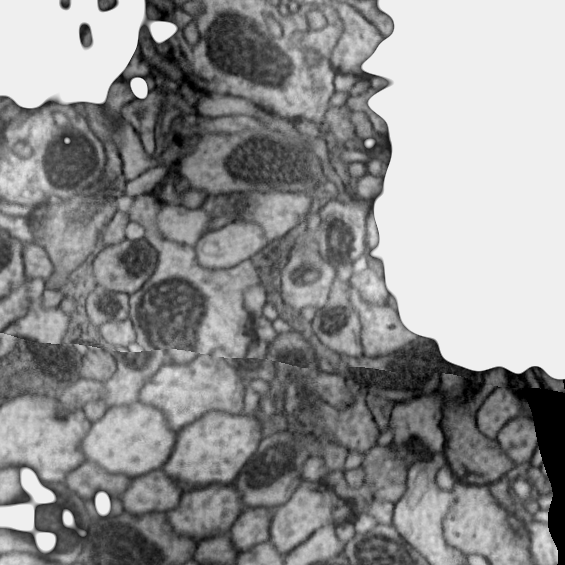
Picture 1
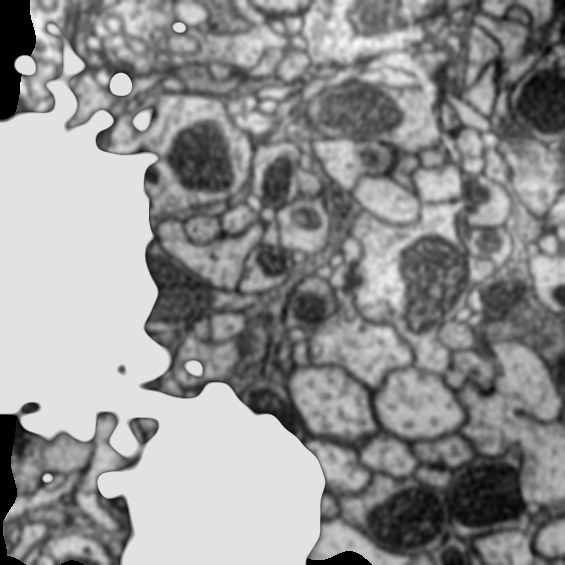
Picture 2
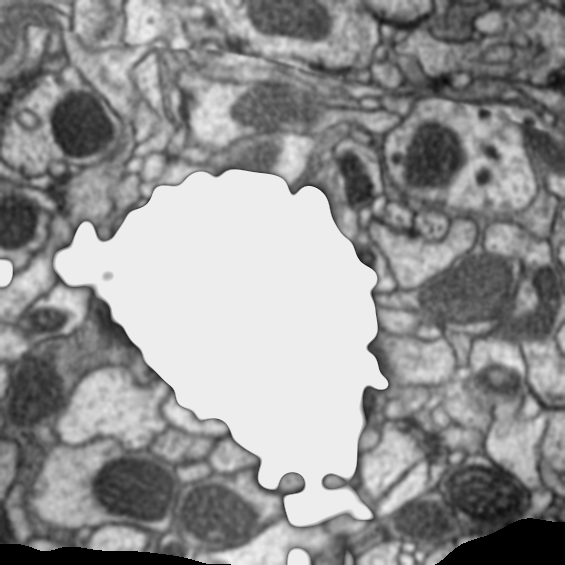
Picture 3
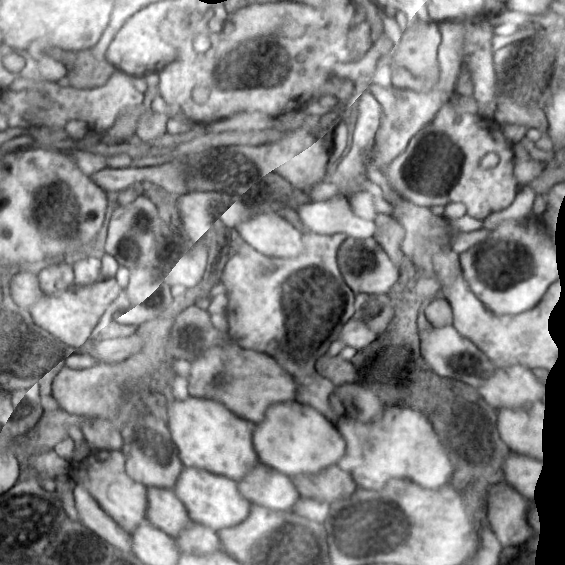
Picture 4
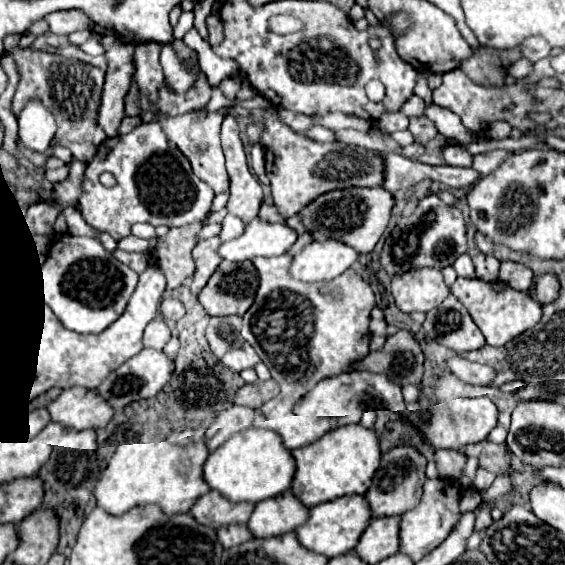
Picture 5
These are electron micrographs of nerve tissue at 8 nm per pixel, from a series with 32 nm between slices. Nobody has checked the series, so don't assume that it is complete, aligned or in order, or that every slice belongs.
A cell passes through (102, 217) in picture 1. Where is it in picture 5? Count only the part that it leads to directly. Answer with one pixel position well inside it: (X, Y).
(172, 254)

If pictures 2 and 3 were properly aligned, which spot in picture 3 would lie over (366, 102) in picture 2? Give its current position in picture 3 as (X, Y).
(270, 98)

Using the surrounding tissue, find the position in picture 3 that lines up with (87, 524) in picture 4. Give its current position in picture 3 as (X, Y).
(415, 495)

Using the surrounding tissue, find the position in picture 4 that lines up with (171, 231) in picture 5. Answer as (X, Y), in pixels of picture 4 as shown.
(426, 210)

